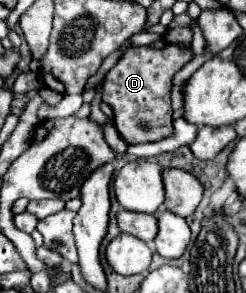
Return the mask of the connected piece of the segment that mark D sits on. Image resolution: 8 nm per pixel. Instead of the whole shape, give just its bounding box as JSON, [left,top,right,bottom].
[102,44,194,144]

